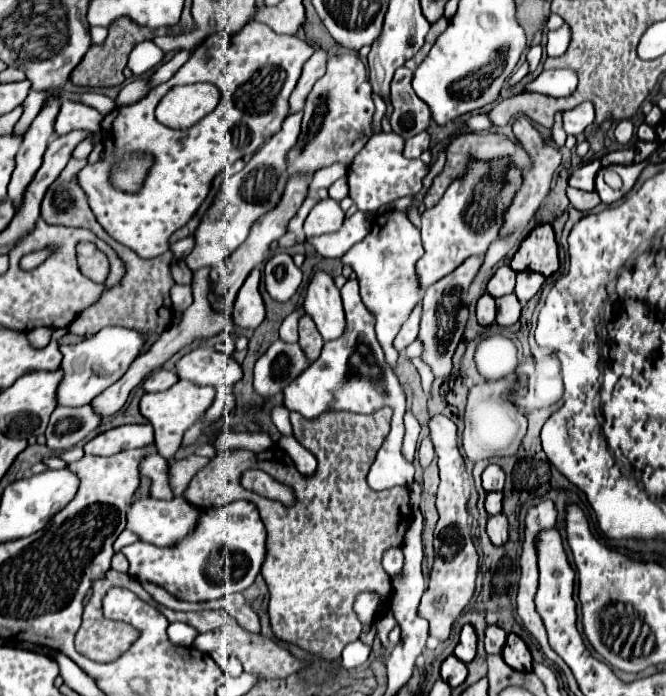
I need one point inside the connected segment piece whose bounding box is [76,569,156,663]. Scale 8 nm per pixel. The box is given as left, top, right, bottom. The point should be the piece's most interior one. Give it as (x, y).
(100, 639)

